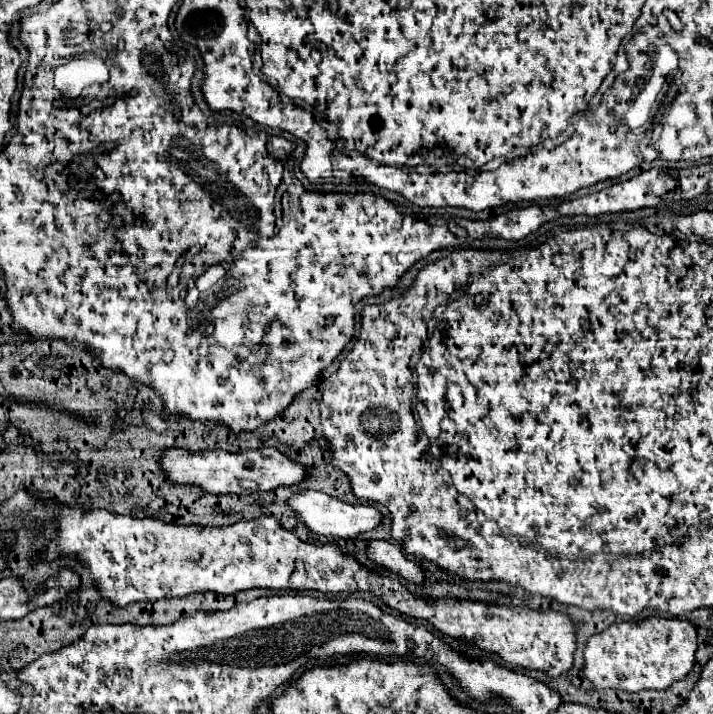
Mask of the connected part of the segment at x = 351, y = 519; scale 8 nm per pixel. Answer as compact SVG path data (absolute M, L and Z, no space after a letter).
M306 490L296 494L290 502L290 508L304 520L304 524L316 532L316 534L324 534L324 536L336 536L336 538L356 538L358 534L370 532L374 530L380 522L382 522L382 514L368 504L346 504L338 498L332 498L324 492L314 492L314 490Z

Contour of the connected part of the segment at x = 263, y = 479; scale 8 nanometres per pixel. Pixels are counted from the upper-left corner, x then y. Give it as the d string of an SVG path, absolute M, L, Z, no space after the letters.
M258 448L258 450L242 450L238 454L226 450L210 450L210 452L188 452L188 450L164 450L162 466L170 480L180 484L196 484L202 486L210 494L244 494L246 490L240 486L244 480L252 480L256 490L276 490L280 486L294 486L308 478L308 468L300 462L290 460L276 448Z

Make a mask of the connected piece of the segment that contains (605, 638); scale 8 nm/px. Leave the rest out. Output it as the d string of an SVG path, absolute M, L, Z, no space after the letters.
M650 616L640 622L618 622L588 640L584 674L596 688L662 690L692 670L696 646L696 626L688 620Z

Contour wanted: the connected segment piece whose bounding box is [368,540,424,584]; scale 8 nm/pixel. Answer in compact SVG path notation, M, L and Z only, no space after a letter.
M380 540L368 542L368 558L372 562L376 562L376 564L380 564L380 566L384 566L384 568L388 568L388 570L412 580L412 582L416 582L416 584L422 584L422 580L424 580L422 568L416 562L408 560L404 556L404 552L390 542L380 542Z

